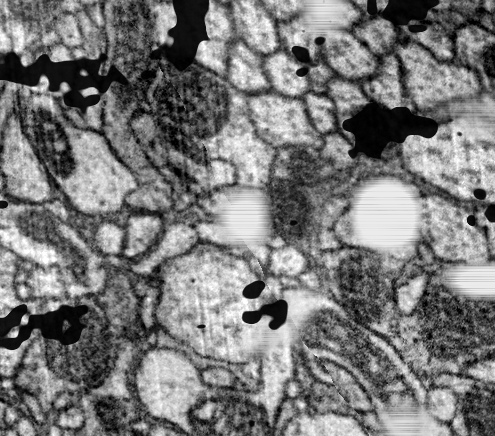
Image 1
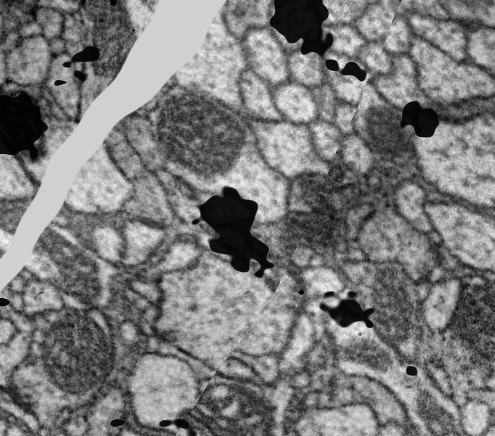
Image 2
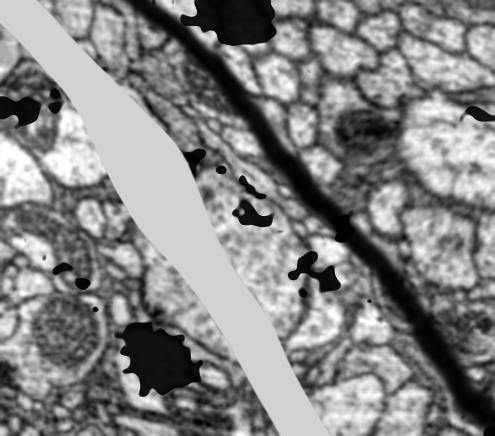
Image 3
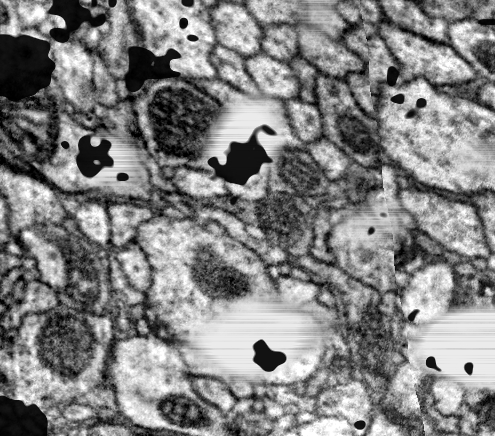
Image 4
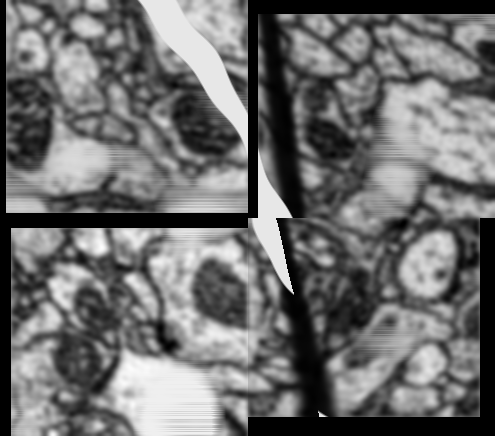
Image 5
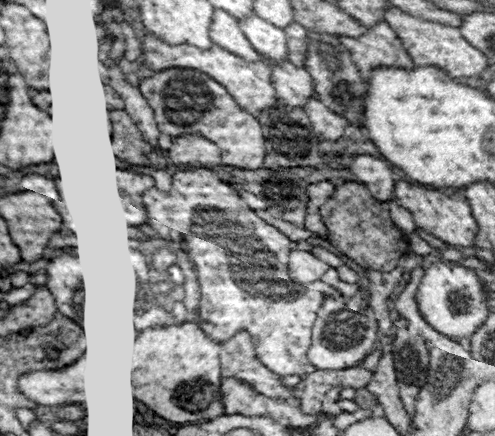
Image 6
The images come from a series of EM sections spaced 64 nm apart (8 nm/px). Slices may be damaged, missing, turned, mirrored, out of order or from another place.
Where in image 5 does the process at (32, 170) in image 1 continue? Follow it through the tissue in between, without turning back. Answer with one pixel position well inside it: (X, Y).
(36, 237)

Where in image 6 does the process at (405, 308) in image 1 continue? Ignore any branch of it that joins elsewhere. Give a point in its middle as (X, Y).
(440, 280)

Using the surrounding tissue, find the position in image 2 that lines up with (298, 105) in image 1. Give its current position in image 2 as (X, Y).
(313, 139)

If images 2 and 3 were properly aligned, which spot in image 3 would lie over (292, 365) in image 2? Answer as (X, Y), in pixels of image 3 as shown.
(299, 337)

